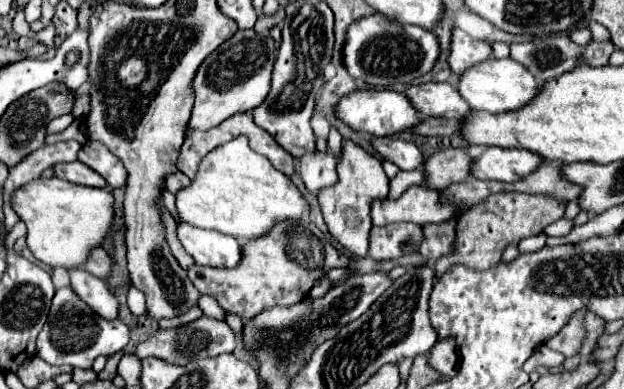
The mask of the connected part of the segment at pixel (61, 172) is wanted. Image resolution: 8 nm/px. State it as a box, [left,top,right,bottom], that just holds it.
[52,160,106,188]

